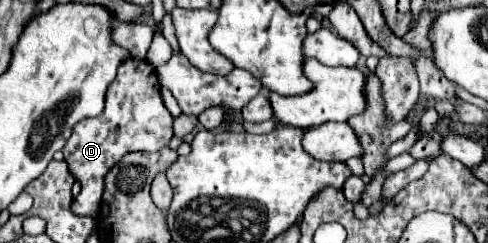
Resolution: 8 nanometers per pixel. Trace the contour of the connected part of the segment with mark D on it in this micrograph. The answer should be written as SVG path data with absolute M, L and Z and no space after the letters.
M142 60L122 62L118 66L116 78L108 86L104 112L98 118L84 118L82 122L78 122L66 146L62 148L64 160L68 162L70 170L74 170L74 178L82 184L82 192L72 201L72 212L81 216L97 216L106 172L128 152L158 152L168 146L174 136L172 122L174 118L166 110L160 96L160 82L154 66Z

